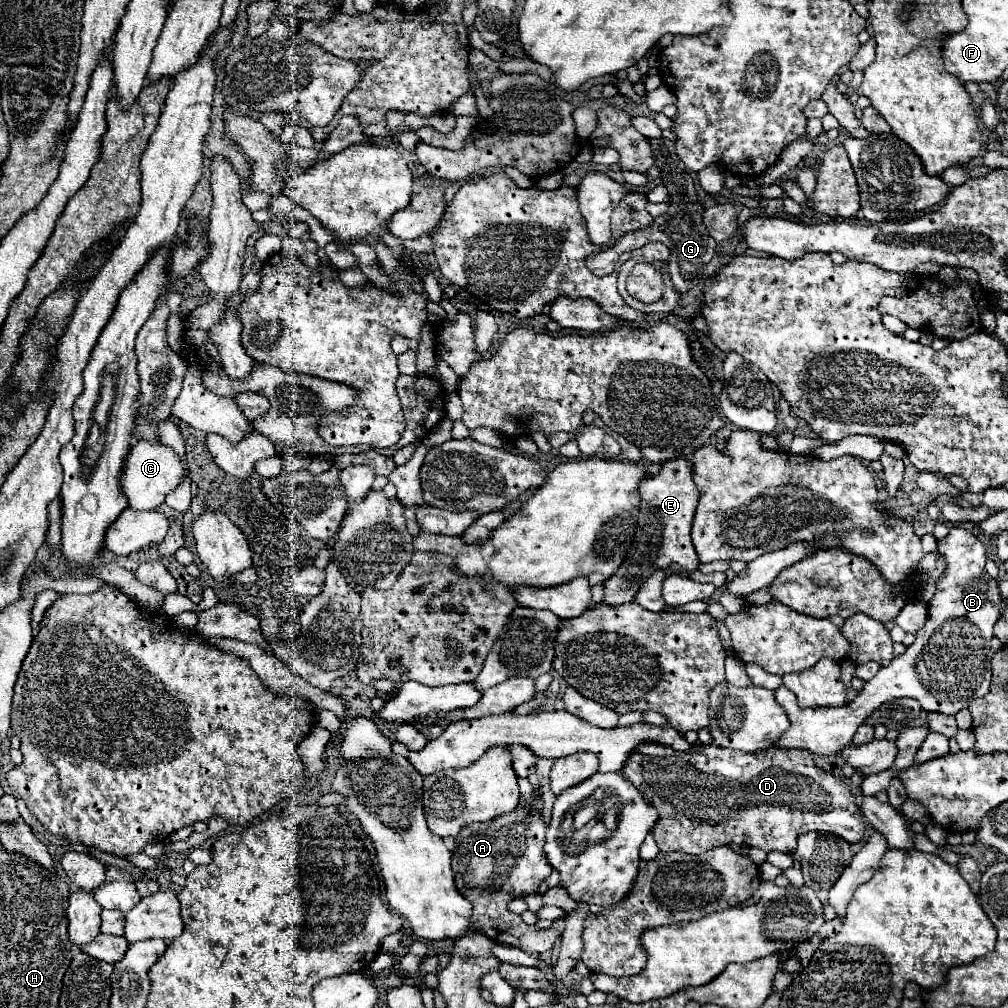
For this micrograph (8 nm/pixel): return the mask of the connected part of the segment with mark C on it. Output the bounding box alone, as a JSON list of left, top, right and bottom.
[120,441,184,509]

